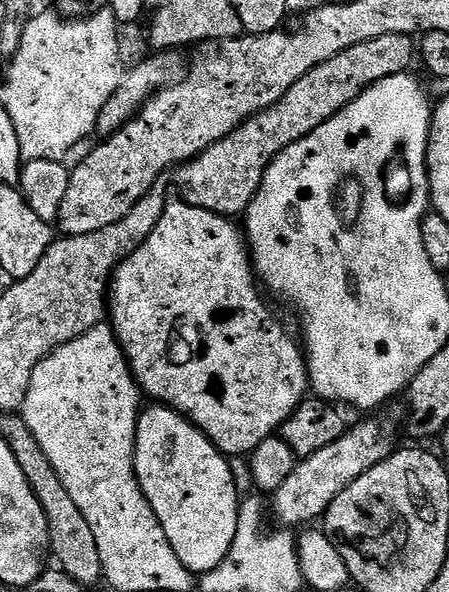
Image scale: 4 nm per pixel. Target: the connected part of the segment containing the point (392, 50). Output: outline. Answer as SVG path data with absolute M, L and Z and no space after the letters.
M411 36L375 38L335 54L335 58L303 74L303 78L299 78L277 104L244 120L234 132L227 134L227 138L215 142L194 160L172 169L171 177L174 186L181 191L178 192L180 199L220 216L240 217L249 209L250 202L261 188L263 174L280 152L323 126L323 122L342 112L375 82L409 72L413 60L415 64L415 40Z

